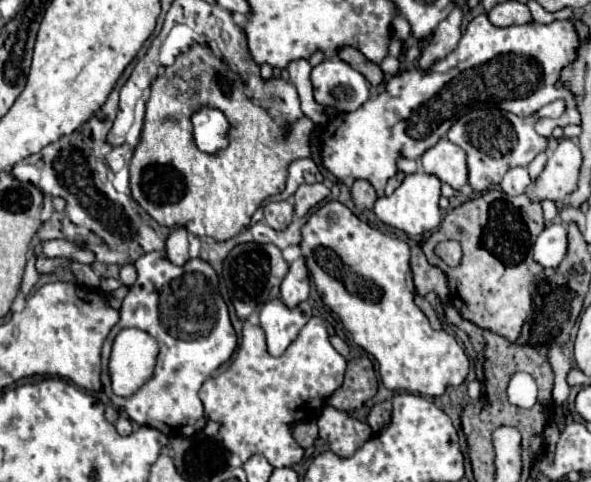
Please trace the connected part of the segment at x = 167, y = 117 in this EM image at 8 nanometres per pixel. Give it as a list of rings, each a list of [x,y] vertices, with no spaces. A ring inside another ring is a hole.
[[[195,45],[191,47],[191,51],[181,53],[171,67],[165,67],[163,75],[159,75],[157,81],[151,85],[141,143],[135,147],[129,165],[131,197],[161,225],[187,227],[189,221],[199,217],[199,237],[227,241],[249,225],[251,215],[267,197],[277,195],[285,189],[289,163],[311,155],[311,133],[313,121],[309,117],[303,117],[285,135],[285,129],[275,119],[271,119],[263,107],[255,105],[247,97],[241,77],[229,73],[229,67],[211,51],[207,51],[207,47]],[[201,107],[219,109],[231,125],[231,129],[227,131],[227,149],[221,149],[213,155],[199,151],[193,141],[191,115],[197,113]]]

